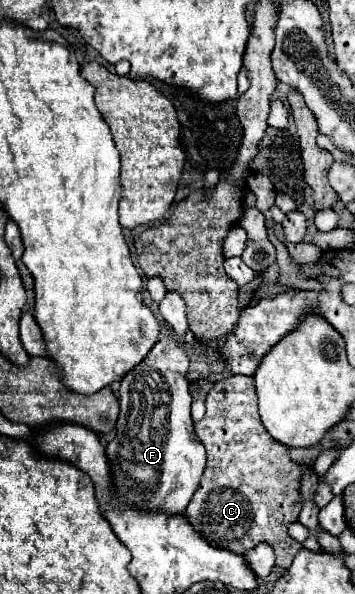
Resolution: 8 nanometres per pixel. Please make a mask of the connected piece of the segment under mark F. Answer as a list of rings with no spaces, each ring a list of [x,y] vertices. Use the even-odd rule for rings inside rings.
[[[164,336],[148,356],[122,378],[116,438],[106,446],[106,454],[116,496],[126,504],[180,514],[186,510],[200,482],[206,466],[206,450],[196,438],[190,418],[192,396],[186,380],[188,366],[188,354],[182,344],[174,336]]]

